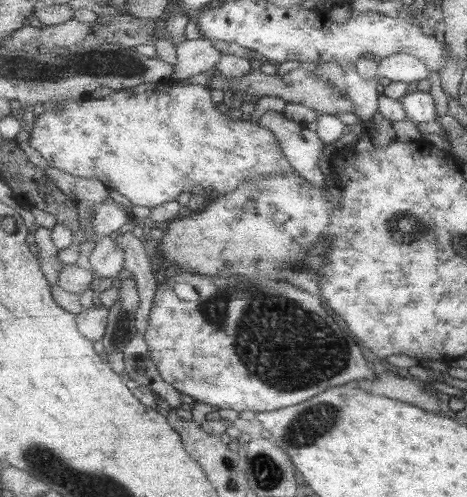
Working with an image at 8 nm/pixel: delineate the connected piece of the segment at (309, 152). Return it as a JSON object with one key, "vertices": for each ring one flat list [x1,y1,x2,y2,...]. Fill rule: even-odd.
{"vertices":[[268,112,261,120,261,126,265,128,279,128,279,140,281,150,289,162,293,162,298,174,305,180,311,180,311,184,324,191,325,174,319,168,319,158,323,150,323,141,317,132,313,132,306,123,291,122,283,113]]}

